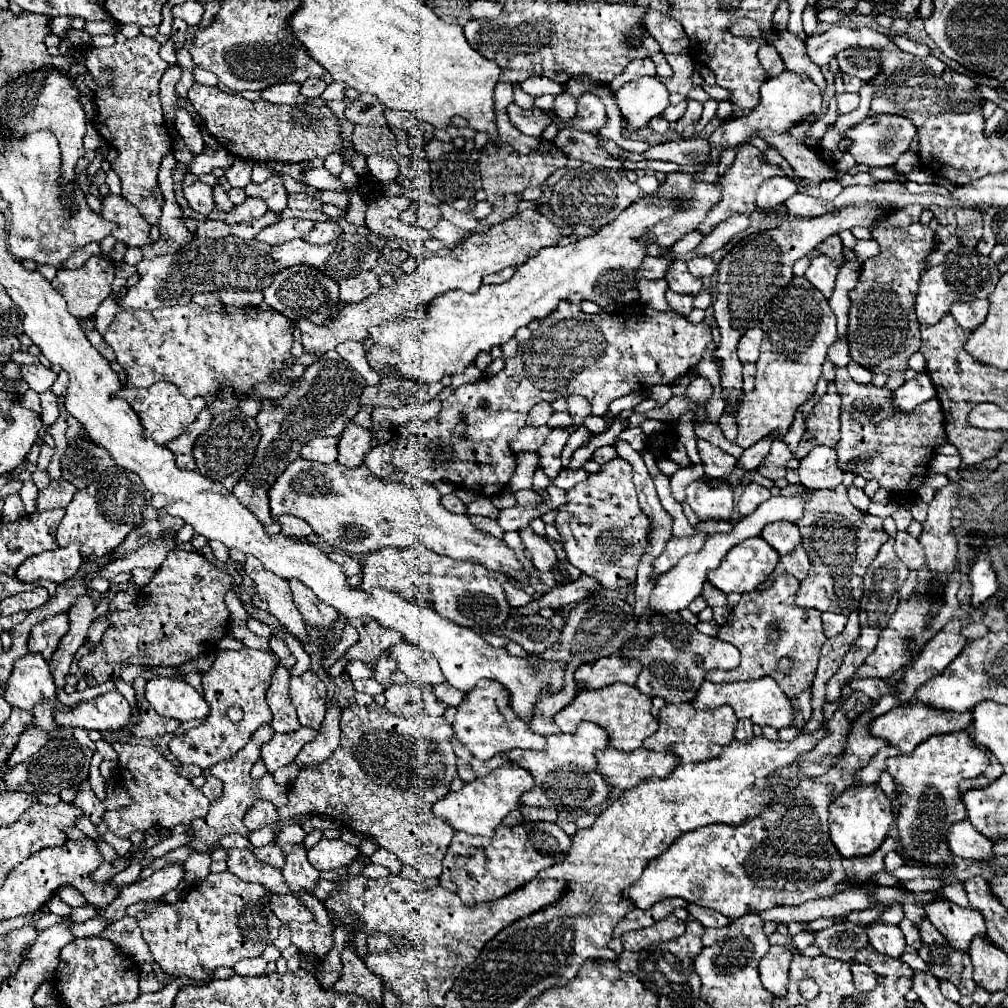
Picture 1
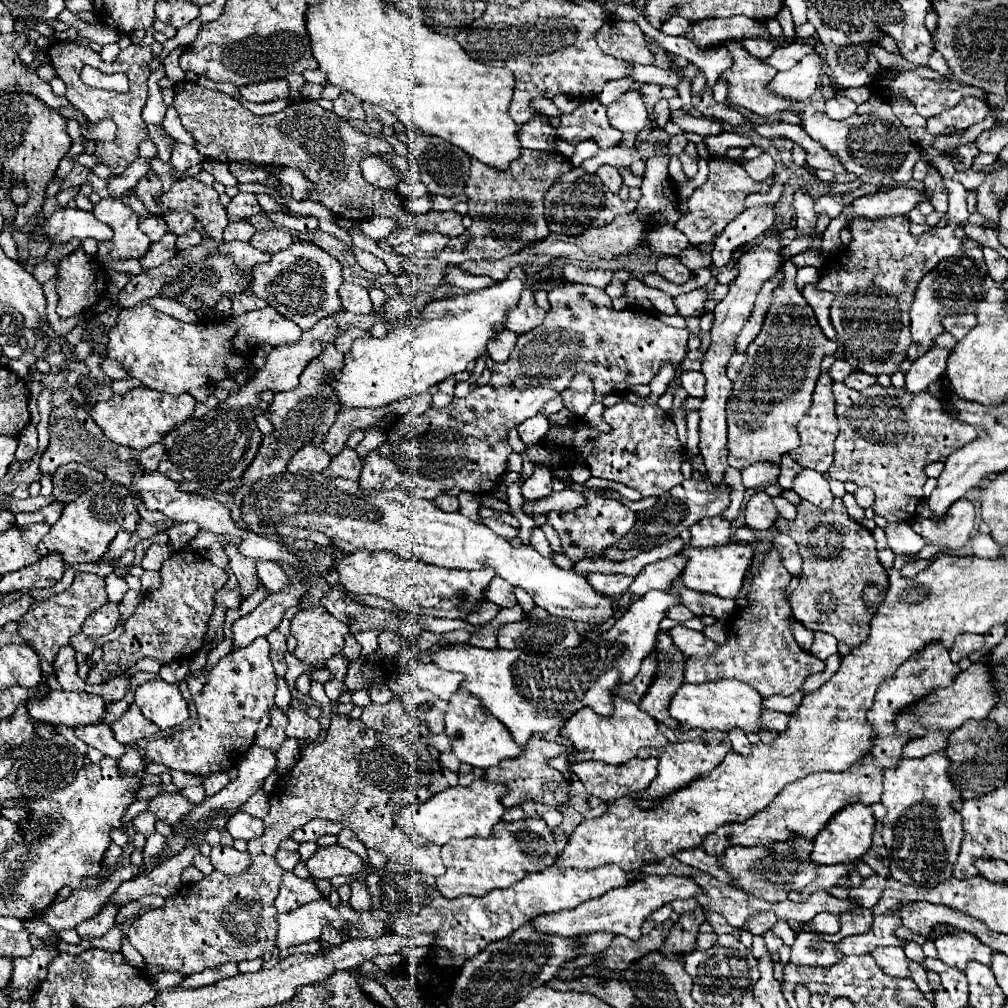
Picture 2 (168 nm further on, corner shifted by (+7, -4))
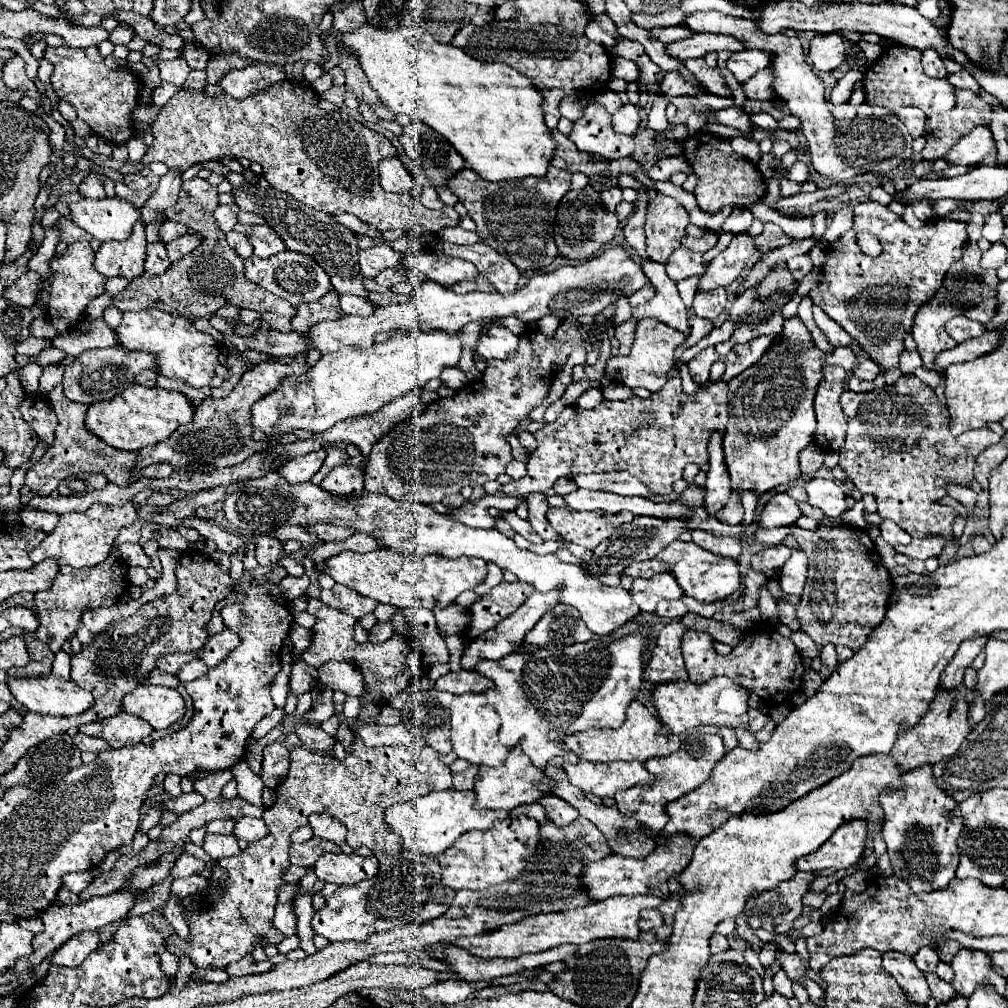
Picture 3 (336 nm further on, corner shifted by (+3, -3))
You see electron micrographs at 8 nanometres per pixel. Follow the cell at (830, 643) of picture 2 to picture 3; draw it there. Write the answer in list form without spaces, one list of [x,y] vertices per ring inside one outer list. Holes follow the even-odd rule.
[[[828,643],[828,645],[820,651],[820,659],[822,659],[820,675],[822,675],[822,679],[828,679],[828,675],[832,675],[832,671],[838,667],[838,655],[836,655],[834,645]]]

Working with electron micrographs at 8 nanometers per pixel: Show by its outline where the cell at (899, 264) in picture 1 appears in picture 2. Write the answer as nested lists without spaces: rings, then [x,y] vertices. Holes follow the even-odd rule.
[[[944,180],[944,186],[948,190],[948,220],[944,228],[936,226],[926,234],[912,236],[910,220],[904,216],[854,220],[850,224],[850,232],[854,236],[852,244],[846,246],[844,256],[838,258],[838,254],[834,254],[826,262],[828,276],[820,280],[818,288],[834,294],[830,320],[838,332],[838,342],[844,348],[842,358],[866,374],[878,376],[898,372],[898,366],[912,344],[912,336],[908,332],[910,304],[920,278],[942,258],[962,252],[962,242],[954,236],[954,230],[970,216],[966,208],[968,192],[954,180]]]

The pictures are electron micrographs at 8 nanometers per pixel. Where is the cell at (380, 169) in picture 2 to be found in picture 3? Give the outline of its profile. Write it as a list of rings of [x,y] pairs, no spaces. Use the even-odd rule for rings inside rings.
[[[398,157],[380,161],[380,185],[390,193],[404,193],[416,185],[416,179],[408,173]]]

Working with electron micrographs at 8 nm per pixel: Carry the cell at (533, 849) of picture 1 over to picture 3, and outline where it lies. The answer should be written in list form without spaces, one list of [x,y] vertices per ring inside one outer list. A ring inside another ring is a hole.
[[[526,815],[496,821],[488,831],[466,831],[448,851],[438,855],[444,885],[456,891],[486,889],[490,885],[516,879],[522,873],[528,857],[532,857],[538,847],[540,841],[538,833],[540,833],[540,823],[536,823]]]

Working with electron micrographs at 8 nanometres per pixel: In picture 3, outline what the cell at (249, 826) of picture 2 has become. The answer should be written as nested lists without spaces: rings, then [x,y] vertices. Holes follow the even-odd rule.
[[[238,817],[236,819],[236,827],[234,827],[234,835],[238,839],[244,839],[248,843],[252,841],[260,841],[268,835],[268,827],[262,819],[256,817]]]

